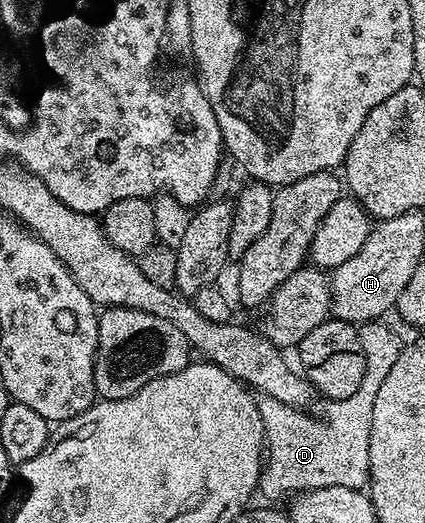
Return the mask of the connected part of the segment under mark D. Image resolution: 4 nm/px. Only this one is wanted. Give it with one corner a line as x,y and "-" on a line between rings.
381,324
367,327
364,332
366,373
360,388
347,400
327,403
326,420
305,416
307,413
303,409
276,402
276,398
271,396
262,396
258,400
266,443
262,477
258,480
257,491
270,499
267,501
278,502
274,500
281,496
309,493
330,486
348,486
359,490
367,487
370,478
368,442
373,402
384,378
388,378
388,370
396,366
396,358
400,358
404,347
404,340
388,325

